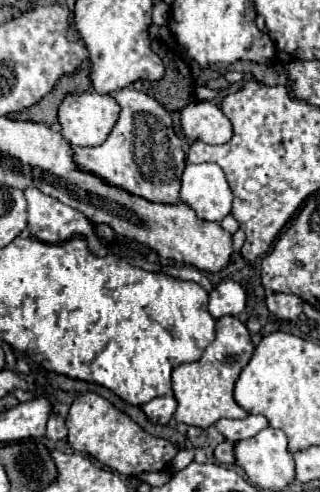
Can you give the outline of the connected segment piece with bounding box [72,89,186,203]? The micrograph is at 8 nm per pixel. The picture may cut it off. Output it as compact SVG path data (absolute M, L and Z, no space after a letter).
M122 89L114 99L122 109L118 123L102 145L72 147L74 153L78 153L78 163L100 175L106 183L122 187L128 193L158 203L176 203L178 179L182 175L182 167L186 167L186 157L182 141L174 133L170 113L154 97L136 89Z

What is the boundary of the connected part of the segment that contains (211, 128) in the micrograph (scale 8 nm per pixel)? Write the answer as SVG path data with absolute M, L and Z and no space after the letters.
M210 101L186 105L180 111L180 125L188 139L204 141L208 145L222 145L230 141L232 135L230 119Z

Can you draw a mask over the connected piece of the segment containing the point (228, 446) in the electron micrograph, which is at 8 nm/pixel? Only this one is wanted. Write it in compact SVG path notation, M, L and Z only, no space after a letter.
M222 441L216 449L214 449L214 459L218 463L224 463L224 465L230 465L234 463L234 445L230 441Z

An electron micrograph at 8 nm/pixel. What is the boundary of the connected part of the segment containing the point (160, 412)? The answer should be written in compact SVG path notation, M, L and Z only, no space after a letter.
M164 395L164 397L156 397L152 399L150 403L146 403L142 407L142 411L146 413L146 417L154 423L160 423L160 425L166 425L174 411L176 411L176 399L172 395Z

